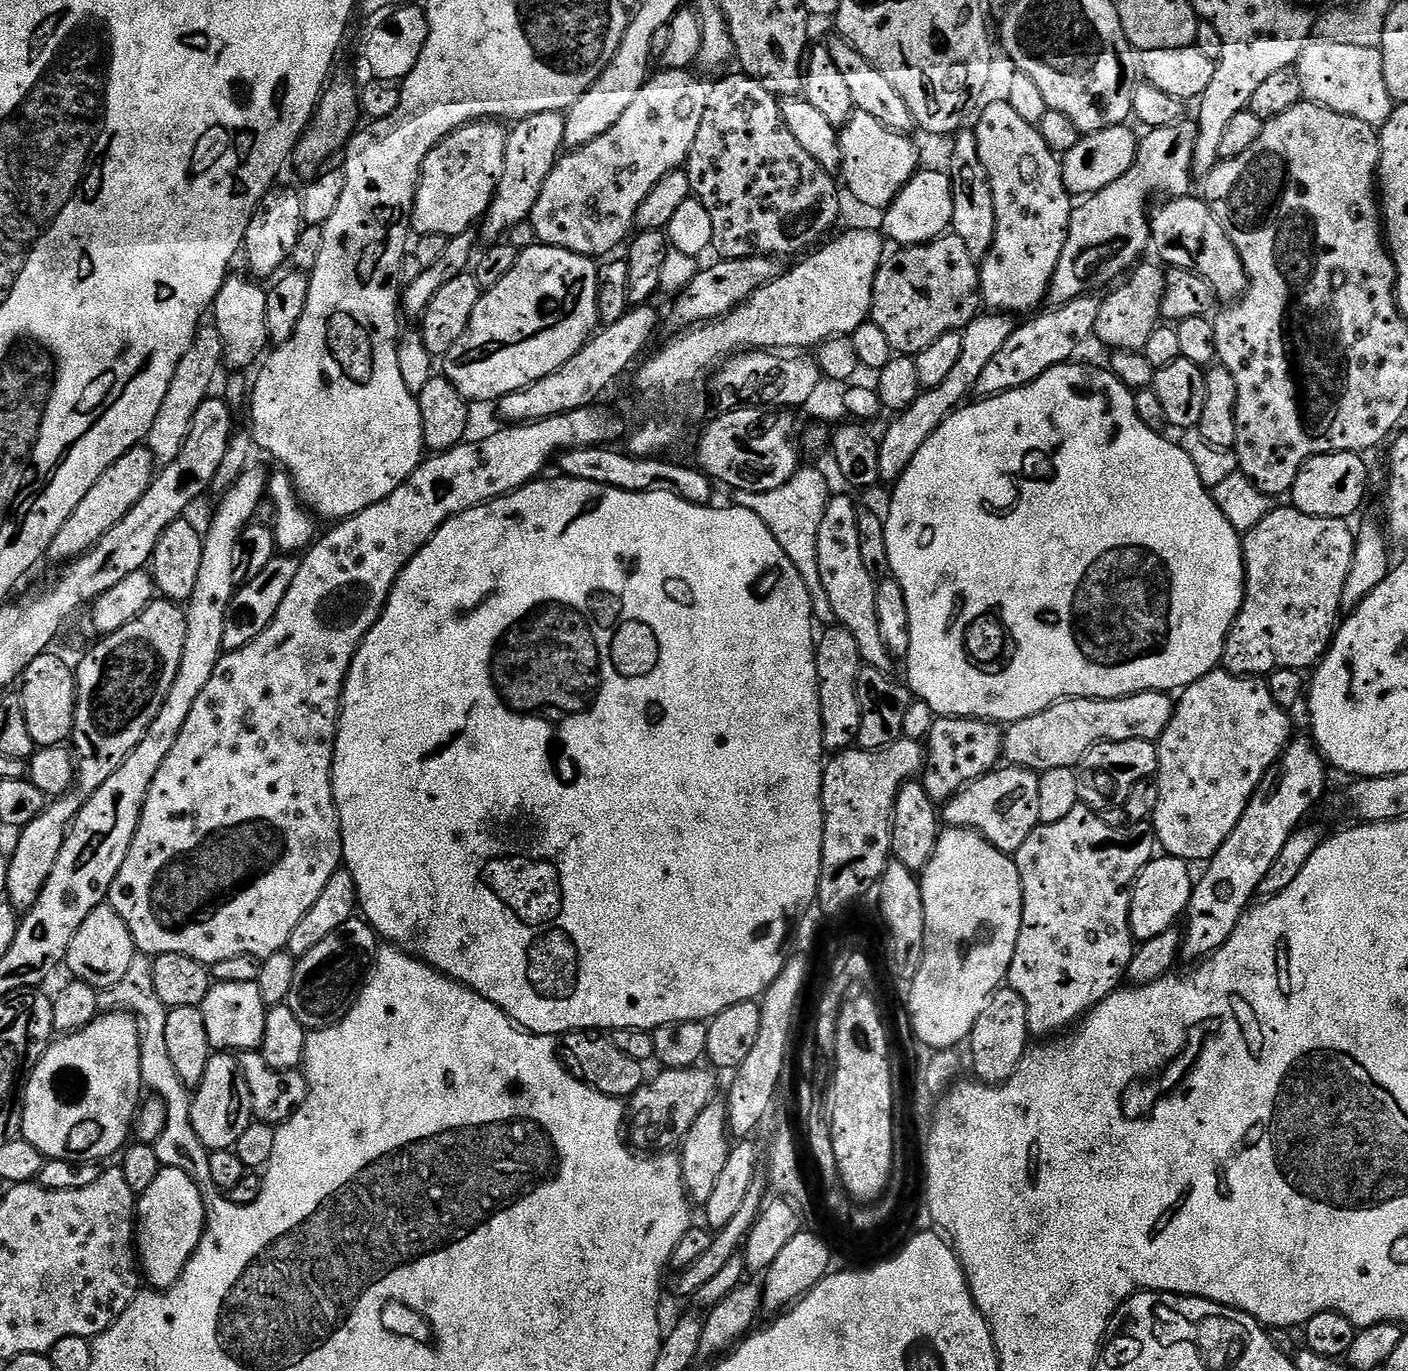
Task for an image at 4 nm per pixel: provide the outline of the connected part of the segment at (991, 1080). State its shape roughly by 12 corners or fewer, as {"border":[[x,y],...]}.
{"border":[[1001,986],[974,1022],[977,1081],[999,1086],[1030,1047],[1026,1002]]}

